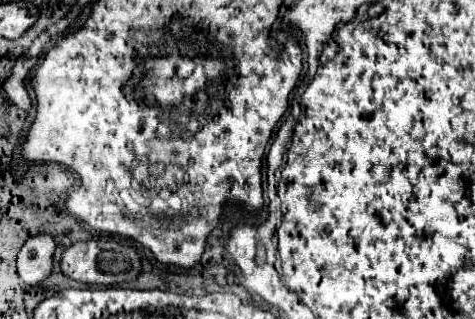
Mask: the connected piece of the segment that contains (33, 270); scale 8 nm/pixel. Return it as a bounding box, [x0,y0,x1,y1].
[17,233,55,285]

